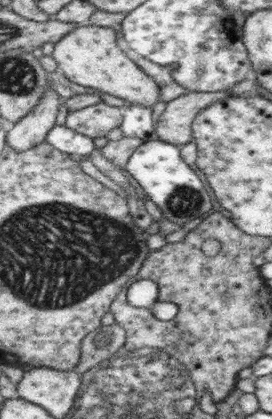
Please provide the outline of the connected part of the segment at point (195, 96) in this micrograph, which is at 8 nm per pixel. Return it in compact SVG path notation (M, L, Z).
M188 92L165 103L165 108L156 117L156 128L150 138L169 144L185 144L191 141L194 130L191 124L199 112L209 105L222 101L232 93L221 92Z

